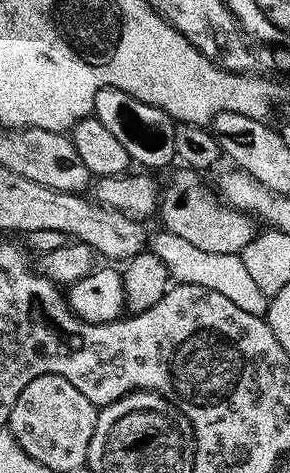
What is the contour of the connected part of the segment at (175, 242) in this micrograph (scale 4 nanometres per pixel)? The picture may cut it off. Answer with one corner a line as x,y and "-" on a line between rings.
167,232
161,233
161,235
158,253
162,264
166,264
169,275
177,283
198,284
202,288
222,292
222,296
226,296
226,300
238,304
238,308
243,308
245,312
261,316
267,315
269,295
264,294
262,288
258,288
258,283
250,277
246,264
242,264
239,254
217,256
215,252
202,252
198,248
194,248
194,244
182,240
182,236
174,236

